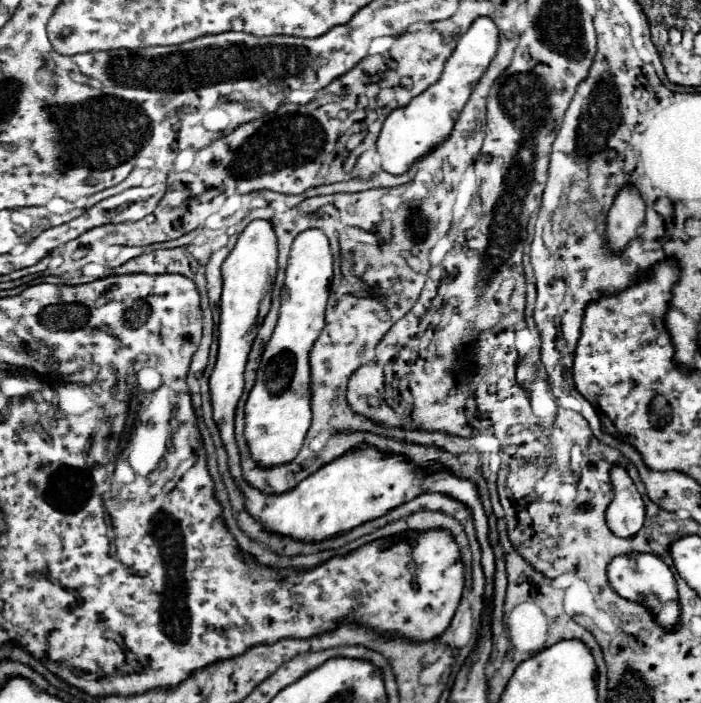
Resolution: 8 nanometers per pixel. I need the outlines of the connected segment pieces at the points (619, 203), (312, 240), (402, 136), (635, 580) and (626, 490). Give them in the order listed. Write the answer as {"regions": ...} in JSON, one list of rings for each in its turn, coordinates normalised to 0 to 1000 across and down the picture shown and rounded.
{"regions":[[[[889,267],[877,279],[877,287],[866,307],[866,347],[872,347],[872,358],[889,358],[894,347],[909,339],[909,324],[920,316],[920,287],[914,284],[912,273],[906,267]]],[[[452,324],[429,330],[412,361],[412,378],[401,413],[398,458],[375,498],[364,549],[350,572],[352,634],[358,637],[358,651],[372,666],[392,666],[392,660],[412,660],[421,654],[444,606],[441,498],[464,461],[472,395],[475,364],[466,336]]],[[[692,23],[680,26],[672,34],[672,40],[655,54],[646,77],[635,88],[629,111],[606,131],[592,137],[581,151],[566,154],[552,165],[538,199],[538,216],[544,222],[549,245],[578,248],[595,228],[615,219],[626,205],[638,199],[638,193],[643,193],[643,182],[649,179],[655,159],[663,154],[675,131],[675,122],[683,117],[689,102],[698,97],[700,85],[706,83],[709,65],[712,65],[709,37]]],[[[900,785],[894,791],[880,791],[872,797],[866,817],[869,817],[869,828],[872,828],[874,839],[883,848],[889,848],[906,859],[917,859],[929,871],[929,876],[934,879],[934,888],[940,888],[940,893],[946,893],[949,899],[969,893],[971,859],[969,859],[963,819],[957,817],[954,805],[943,794],[937,794],[934,788],[917,788],[917,785]]],[[[874,666],[872,683],[877,691],[877,708],[866,723],[866,748],[877,762],[894,765],[912,757],[912,745],[917,745],[920,737],[920,720],[889,666]]]]}

